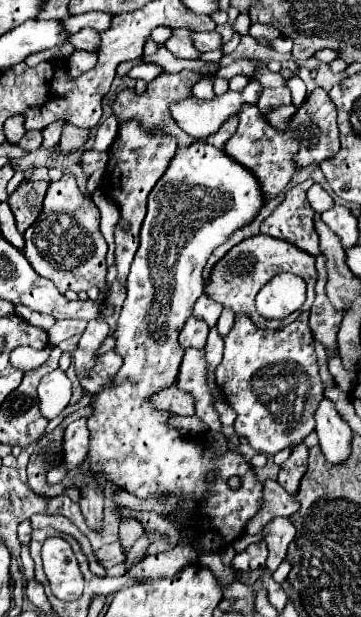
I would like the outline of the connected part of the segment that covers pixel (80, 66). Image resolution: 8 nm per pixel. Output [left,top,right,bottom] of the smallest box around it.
[68,51,98,78]

